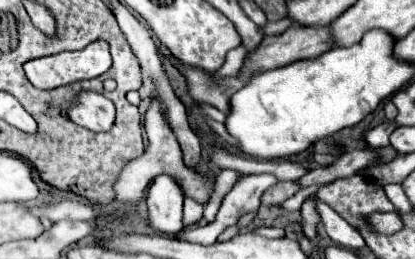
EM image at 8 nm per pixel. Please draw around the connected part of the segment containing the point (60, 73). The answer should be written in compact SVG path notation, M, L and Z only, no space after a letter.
M96 40L96 42L88 44L84 50L60 52L60 54L54 54L54 56L30 60L30 62L24 64L24 72L26 72L26 78L30 80L32 86L48 90L48 88L58 88L62 84L70 84L70 82L76 82L76 80L96 78L96 76L104 74L110 66L112 66L112 56L108 44L102 42L102 40Z

